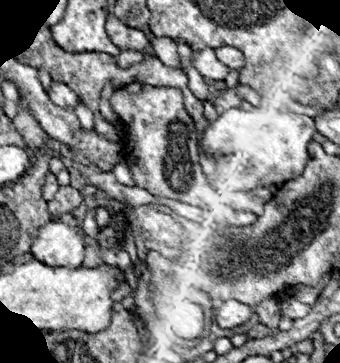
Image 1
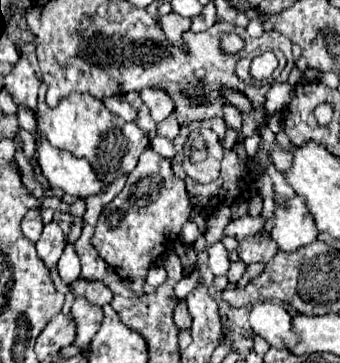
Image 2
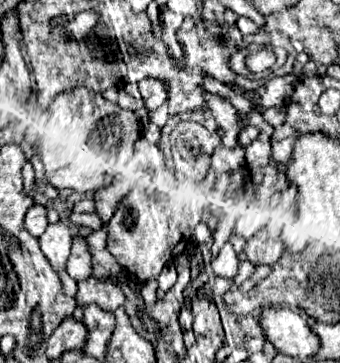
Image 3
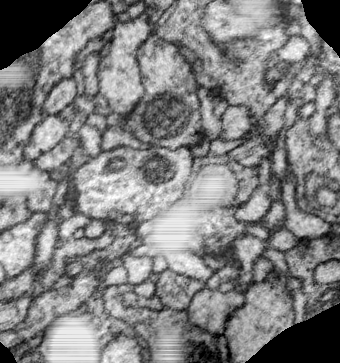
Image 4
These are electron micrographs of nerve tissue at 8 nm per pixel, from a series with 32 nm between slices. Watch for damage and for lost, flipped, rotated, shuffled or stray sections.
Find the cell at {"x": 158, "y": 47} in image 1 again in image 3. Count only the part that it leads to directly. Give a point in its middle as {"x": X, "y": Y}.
{"x": 79, "y": 266}

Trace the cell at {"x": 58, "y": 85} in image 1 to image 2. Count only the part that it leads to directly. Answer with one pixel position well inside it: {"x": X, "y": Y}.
{"x": 182, "y": 318}

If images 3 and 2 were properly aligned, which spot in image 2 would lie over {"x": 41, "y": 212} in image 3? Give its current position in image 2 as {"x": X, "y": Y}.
{"x": 39, "y": 213}

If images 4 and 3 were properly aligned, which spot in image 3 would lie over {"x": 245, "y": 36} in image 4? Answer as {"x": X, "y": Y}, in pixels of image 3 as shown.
{"x": 99, "y": 25}

